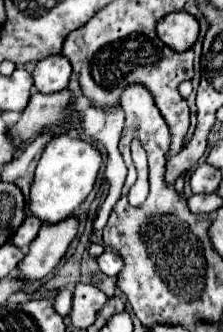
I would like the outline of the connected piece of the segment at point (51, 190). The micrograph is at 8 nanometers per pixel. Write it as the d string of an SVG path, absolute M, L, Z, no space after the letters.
M70 134L54 136L44 148L36 166L34 184L30 190L32 214L48 222L60 222L70 214L74 214L76 208L92 192L100 166L102 166L102 154L92 142L86 142L80 136L70 136Z

